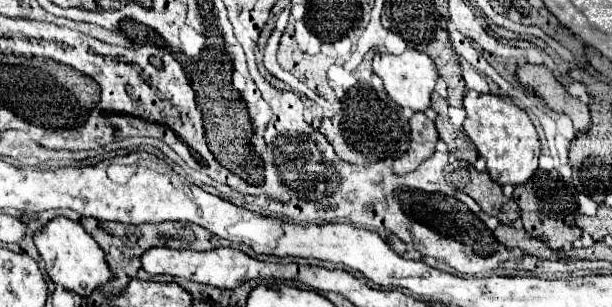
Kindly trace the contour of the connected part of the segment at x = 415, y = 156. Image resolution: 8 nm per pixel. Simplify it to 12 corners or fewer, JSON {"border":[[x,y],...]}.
{"border":[[415,112],[409,152],[393,162],[395,174],[413,172],[435,152],[435,122]]}

